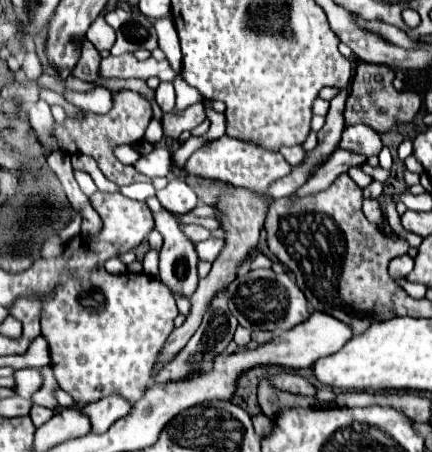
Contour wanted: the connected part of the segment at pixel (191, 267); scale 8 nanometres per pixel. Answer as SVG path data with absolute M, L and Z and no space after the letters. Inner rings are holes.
M155 213L155 229L163 235L159 279L175 295L191 297L197 289L197 253L195 245L179 229L179 221L169 213Z

